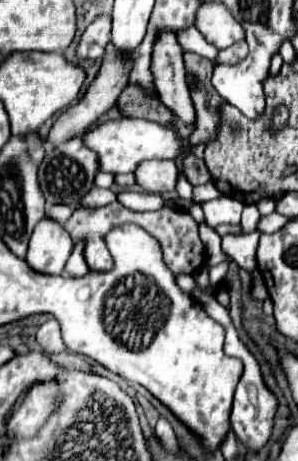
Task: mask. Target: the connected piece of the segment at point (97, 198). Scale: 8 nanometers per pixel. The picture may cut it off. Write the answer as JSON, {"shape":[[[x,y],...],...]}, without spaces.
{"shape":[[[92,189],[84,199],[82,199],[82,205],[84,207],[100,207],[100,205],[108,205],[110,201],[116,199],[116,193],[112,193],[110,189],[108,191],[100,191],[100,189]]]}

